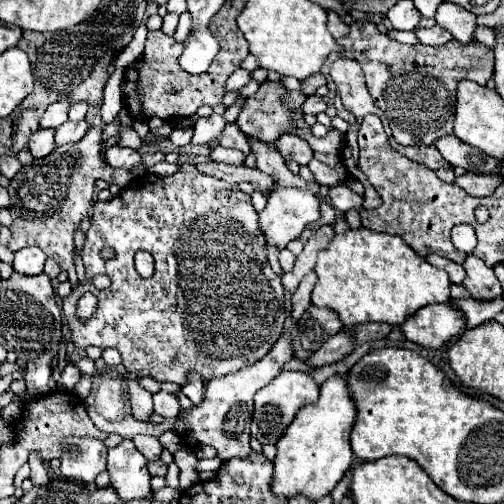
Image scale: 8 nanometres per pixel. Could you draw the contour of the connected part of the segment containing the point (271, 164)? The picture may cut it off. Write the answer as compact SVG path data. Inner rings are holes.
M248 138L248 144L256 156L256 168L274 176L278 186L298 186L298 188L308 188L314 194L318 194L318 184L316 182L304 182L300 176L294 176L288 168L280 152L274 148L274 144L264 144L262 140Z

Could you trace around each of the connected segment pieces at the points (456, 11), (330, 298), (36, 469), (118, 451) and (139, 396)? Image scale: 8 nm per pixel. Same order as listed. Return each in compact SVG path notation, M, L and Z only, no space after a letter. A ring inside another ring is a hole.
M442 2L438 6L436 12L436 22L438 26L446 28L448 32L452 32L452 36L460 42L470 42L472 40L472 32L476 26L476 16L472 12L468 12L466 8L452 4L452 2Z
M350 228L344 234L336 234L330 246L318 254L314 272L318 274L318 282L312 290L312 304L334 310L346 328L362 322L386 322L398 326L416 310L450 300L450 280L444 270L428 264L428 260L416 254L400 236L378 234L366 228Z
M32 452L32 456L30 456L28 464L30 464L30 468L32 468L30 480L32 480L36 486L46 484L46 482L48 482L48 472L46 472L44 460L40 460L40 454L38 454L38 452Z
M122 440L118 446L108 448L108 472L110 484L116 488L120 498L134 500L152 494L146 460L132 440Z
M128 380L128 394L130 394L130 404L132 404L132 416L136 420L148 422L154 408L152 408L152 394L144 390L138 382Z

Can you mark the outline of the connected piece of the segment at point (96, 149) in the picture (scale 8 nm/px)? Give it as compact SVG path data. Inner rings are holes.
M92 128L78 144L66 144L56 148L46 158L34 160L30 166L22 166L22 170L12 178L8 192L12 198L10 212L14 216L12 240L8 244L10 250L20 250L26 246L38 246L46 252L48 258L54 258L62 270L68 272L68 280L72 288L76 288L76 268L74 268L74 232L78 230L82 218L88 216L94 182L103 179L109 184L126 186L132 176L124 168L112 168L100 158L102 130Z

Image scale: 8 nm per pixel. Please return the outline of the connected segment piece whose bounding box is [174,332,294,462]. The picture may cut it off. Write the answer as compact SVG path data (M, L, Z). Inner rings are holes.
M284 332L280 340L272 346L272 350L258 360L252 366L246 366L234 374L226 374L222 378L214 378L206 384L204 400L202 404L190 408L186 412L186 420L182 422L180 418L176 420L174 430L184 438L188 446L196 444L208 444L218 450L218 458L222 462L230 458L244 458L252 452L250 448L250 420L254 412L254 394L270 384L284 368L286 362L294 358L294 348L292 348L292 338L290 332Z

